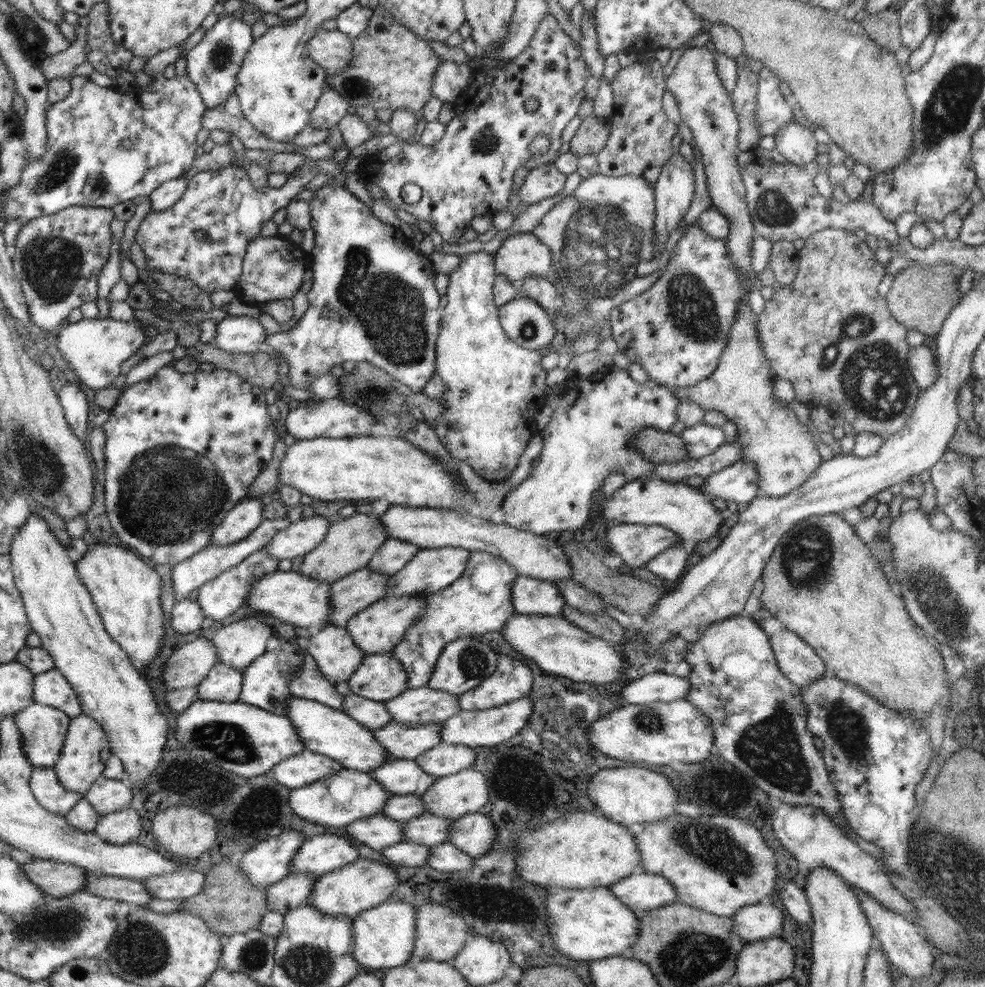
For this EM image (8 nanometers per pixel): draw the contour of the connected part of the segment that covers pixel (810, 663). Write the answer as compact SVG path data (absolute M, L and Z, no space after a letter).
M786 630L768 636L768 639L780 671L799 689L829 674L816 651L796 634Z

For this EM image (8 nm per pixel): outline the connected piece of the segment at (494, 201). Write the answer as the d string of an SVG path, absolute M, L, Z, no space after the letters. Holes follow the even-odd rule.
M548 12L539 23L539 27L531 43L517 58L508 60L501 66L488 68L475 76L472 83L465 89L468 106L456 104L456 114L447 124L443 138L433 146L424 147L417 141L410 143L398 141L385 150L366 157L364 172L361 178L364 182L378 185L396 205L406 210L418 220L426 220L448 243L458 243L474 216L493 216L504 210L508 205L509 195L518 192L514 182L514 172L518 168L532 170L542 164L554 163L559 156L563 144L561 134L566 124L578 114L580 104L584 102L588 76L591 73L581 56L581 48L558 25L557 19ZM524 98L536 98L538 107L532 112L524 109ZM544 134L551 138L552 145L549 154L534 156L528 149L534 137ZM404 184L416 184L422 189L421 199L415 204L408 204L402 199Z

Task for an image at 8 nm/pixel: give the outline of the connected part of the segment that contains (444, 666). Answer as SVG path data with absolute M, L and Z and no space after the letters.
M477 638L457 639L448 643L438 657L432 678L428 680L428 686L434 690L448 691L454 695L476 688L484 679L487 679L497 667L499 654L488 644L484 644Z

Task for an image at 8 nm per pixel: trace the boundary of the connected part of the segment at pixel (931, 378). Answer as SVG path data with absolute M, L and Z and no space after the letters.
M919 345L910 348L907 362L915 383L926 390L938 380L938 365L936 356L928 346Z

